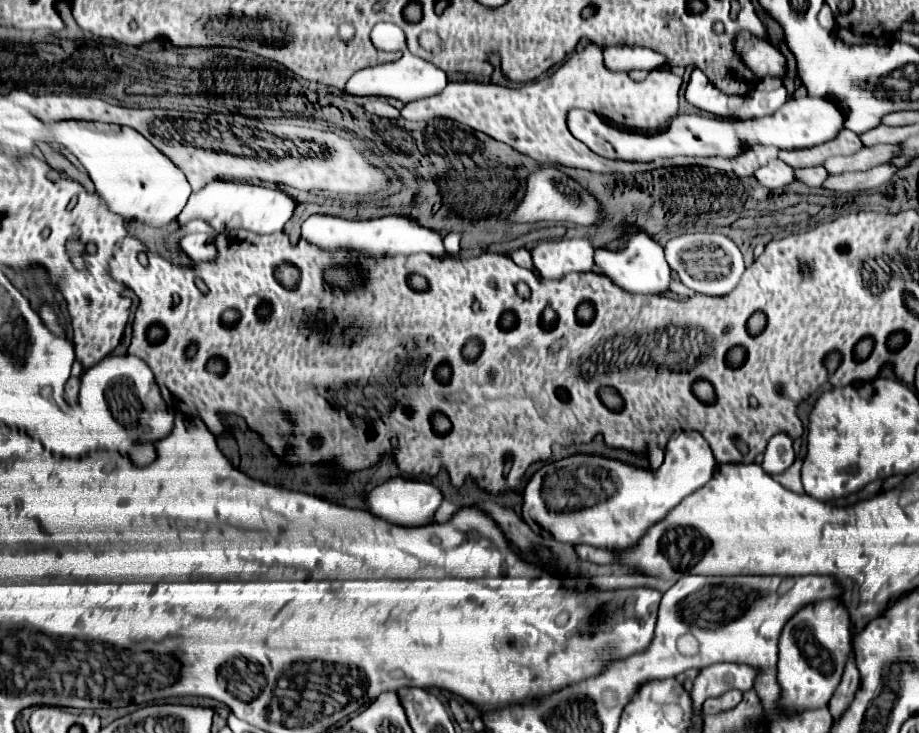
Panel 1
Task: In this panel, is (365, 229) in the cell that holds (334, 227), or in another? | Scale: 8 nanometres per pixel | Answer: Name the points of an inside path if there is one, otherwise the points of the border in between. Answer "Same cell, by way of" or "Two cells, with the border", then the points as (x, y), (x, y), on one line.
Same cell, by way of (349, 231)

